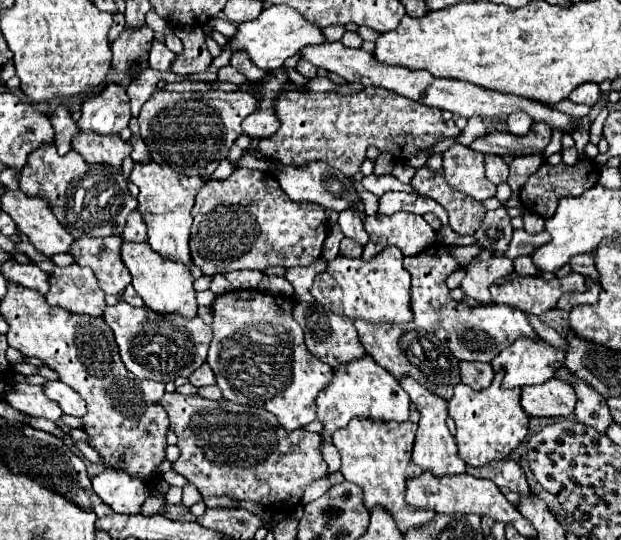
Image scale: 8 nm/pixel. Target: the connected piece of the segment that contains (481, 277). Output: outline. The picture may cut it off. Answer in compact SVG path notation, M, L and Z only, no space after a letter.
M490 257L486 261L470 261L464 267L466 277L462 281L462 289L468 297L490 305L490 285L502 277L508 277L514 271L514 263L508 257Z

